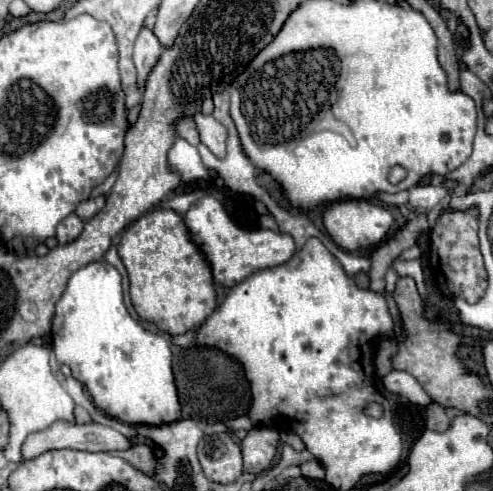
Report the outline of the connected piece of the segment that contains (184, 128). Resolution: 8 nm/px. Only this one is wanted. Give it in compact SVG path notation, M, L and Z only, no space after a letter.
M181 120L181 124L177 124L177 134L181 138L185 138L193 146L199 144L199 134L195 130L195 122L193 120Z

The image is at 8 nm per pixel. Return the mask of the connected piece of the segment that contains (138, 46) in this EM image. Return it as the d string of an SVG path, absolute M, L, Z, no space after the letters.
M143 26L139 36L137 36L137 42L135 42L135 52L133 52L133 62L135 62L135 68L137 68L137 74L139 74L139 80L141 80L141 88L149 76L149 72L153 70L155 62L159 60L163 52L163 46L161 42L157 40L157 36L153 34L151 28Z

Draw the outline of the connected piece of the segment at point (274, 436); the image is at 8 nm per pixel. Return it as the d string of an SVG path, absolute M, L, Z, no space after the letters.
M253 428L241 442L243 464L249 472L259 474L273 462L277 454L279 432L273 428Z

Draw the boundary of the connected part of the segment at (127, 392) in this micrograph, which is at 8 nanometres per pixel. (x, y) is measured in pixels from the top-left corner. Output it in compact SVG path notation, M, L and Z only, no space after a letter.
M97 260L73 272L57 302L51 336L57 362L71 368L73 376L87 386L95 406L109 416L127 424L149 426L163 426L181 418L169 340L145 330L139 320L131 318L123 302L121 274L109 262Z

